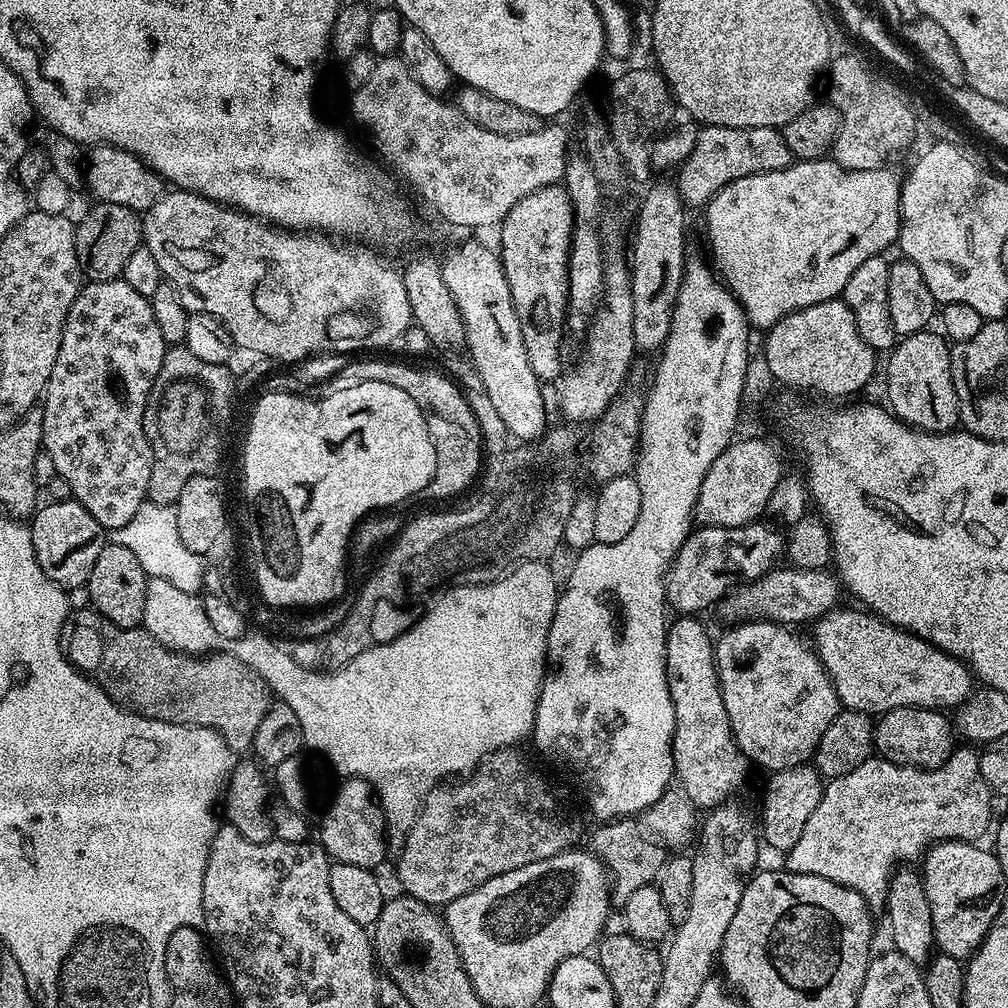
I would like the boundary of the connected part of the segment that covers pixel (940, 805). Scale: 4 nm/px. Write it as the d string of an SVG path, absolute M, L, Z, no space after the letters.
M957 747L943 768L915 768L869 758L862 762L862 766L850 770L850 774L827 781L824 796L806 821L798 843L786 854L787 871L814 874L853 888L864 896L864 901L870 906L880 906L888 893L888 879L892 877L898 862L919 861L929 846L941 840L979 841L988 823L989 828L993 823L994 794L986 786L986 778L982 778L980 752L975 747L966 747Z

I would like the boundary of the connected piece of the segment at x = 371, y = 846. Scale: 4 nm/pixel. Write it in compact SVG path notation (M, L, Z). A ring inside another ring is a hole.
M344 778L339 782L341 784L337 786L336 793L320 820L319 843L337 864L379 869L379 864L384 860L384 848L386 849L386 825L380 802L365 780Z

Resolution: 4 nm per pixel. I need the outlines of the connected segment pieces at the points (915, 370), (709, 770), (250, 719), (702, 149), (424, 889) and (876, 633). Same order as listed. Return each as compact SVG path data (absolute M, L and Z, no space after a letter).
M932 331L905 336L887 353L888 365L882 368L884 384L888 387L886 404L893 416L914 428L925 432L950 432L960 424L960 403L950 370L952 349L939 331Z
M680 614L675 619L671 621L666 638L666 678L676 711L672 766L680 791L687 794L697 809L711 810L735 797L732 795L748 776L750 761L742 755L732 737L716 673L713 637L708 637L703 622L695 615Z
M89 606L86 608L78 608L69 611L66 622L60 631L60 647L64 649L64 655L68 657L69 662L75 666L77 672L83 672L88 679L93 680L99 688L104 689L117 704L133 711L137 716L145 716L151 720L161 720L162 722L170 722L171 724L191 724L193 728L213 728L219 736L226 742L226 746L233 754L242 754L240 752L249 751L253 742L254 734L262 722L262 718L267 714L272 703L272 692L266 681L262 678L259 669L253 665L248 666L248 662L243 659L232 656L228 652L214 650L209 656L205 654L189 654L186 652L173 652L172 649L162 646L162 642L158 642L158 638L151 636L143 626L138 628L119 628L114 622L110 622L110 618L106 618L103 614L96 611L95 608Z
M709 124L699 129L700 133L695 133L693 150L684 162L679 165L678 173L674 177L676 188L680 192L680 198L685 205L700 204L707 205L718 190L722 190L731 180L753 176L759 172L773 172L782 170L793 163L794 157L790 146L786 146L783 131L775 128L731 128L730 126L714 126Z
M519 747L499 748L459 782L441 782L431 788L424 805L420 807L410 834L399 849L396 860L396 876L400 879L403 895L413 896L433 906L449 904L462 894L470 894L482 882L506 874L506 870L518 870L518 866L530 866L530 862L542 862L542 858L554 858L554 854L569 847L572 828L560 821L560 808L556 796L548 784L528 765Z
M837 606L832 609L831 612L827 612L826 615L820 617L819 620L815 621L811 625L812 628L812 640L810 636L810 644L814 649L819 661L824 665L826 674L830 678L830 682L834 686L836 691L836 697L841 702L841 705L849 712L866 712L869 714L883 714L894 710L895 708L935 708L937 710L953 710L959 709L961 704L974 692L974 677L972 669L964 663L963 660L958 659L956 656L946 654L941 648L935 648L928 640L918 638L912 632L902 630L898 626L893 624L887 624L884 620L880 619L879 616L867 611L859 610L855 612L852 608L844 608L845 606Z

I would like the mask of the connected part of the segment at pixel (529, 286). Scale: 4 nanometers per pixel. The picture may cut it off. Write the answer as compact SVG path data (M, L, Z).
M563 183L547 184L526 194L498 225L500 265L504 268L506 282L510 286L510 298L518 314L518 326L522 326L526 358L530 362L530 370L534 370L534 374L542 382L559 381L562 375L560 346L564 342L564 328L566 329L568 315L568 255L572 245L572 226L572 203Z

